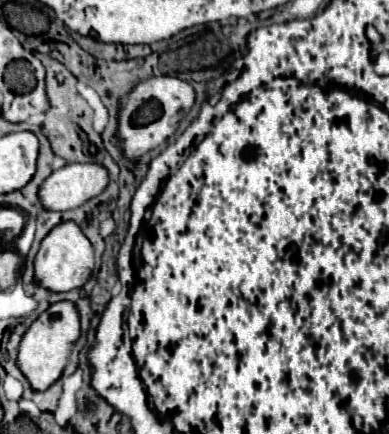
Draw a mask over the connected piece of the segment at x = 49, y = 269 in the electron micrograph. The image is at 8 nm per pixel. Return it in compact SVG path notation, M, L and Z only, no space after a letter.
M74 222L58 224L44 240L34 258L34 276L36 284L50 292L68 292L74 288L82 288L94 270L94 250L90 240L84 236L80 226Z

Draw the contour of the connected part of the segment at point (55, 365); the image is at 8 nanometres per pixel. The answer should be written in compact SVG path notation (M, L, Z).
M72 302L52 304L44 314L40 314L32 322L32 326L26 330L26 334L18 344L18 356L16 356L18 368L28 378L32 390L46 390L60 378L60 374L68 364L70 350L78 338L80 338L80 318Z

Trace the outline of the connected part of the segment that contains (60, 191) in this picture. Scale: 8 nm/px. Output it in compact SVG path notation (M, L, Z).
M66 164L52 172L40 186L44 210L72 210L98 196L108 186L106 168L100 164Z

